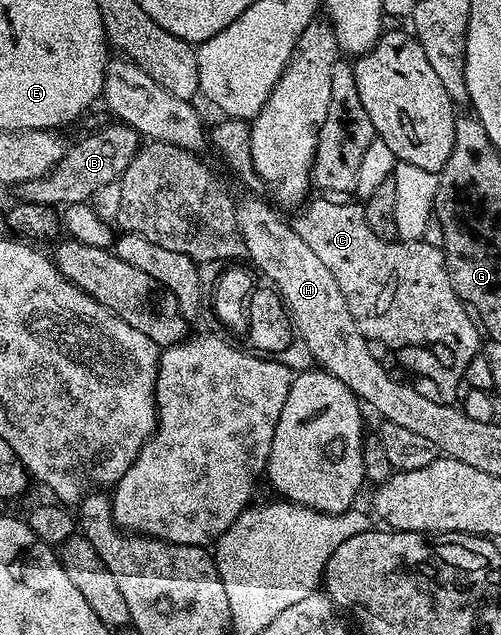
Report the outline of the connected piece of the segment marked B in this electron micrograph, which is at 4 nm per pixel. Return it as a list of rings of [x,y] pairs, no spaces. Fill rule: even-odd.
[[[112,122],[109,128],[100,128],[89,136],[73,143],[62,159],[48,171],[47,176],[34,178],[19,185],[19,199],[25,204],[83,204],[91,201],[101,186],[110,186],[110,182],[120,179],[120,175],[130,166],[134,154],[140,149],[142,137],[129,124]]]

